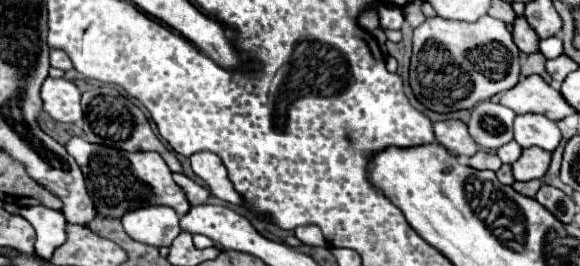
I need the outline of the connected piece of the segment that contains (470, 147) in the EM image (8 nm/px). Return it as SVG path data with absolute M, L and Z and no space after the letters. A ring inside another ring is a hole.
M448 119L434 123L434 133L438 143L442 143L448 151L456 155L472 157L478 151L478 145L472 141L468 133L468 125L460 119Z

